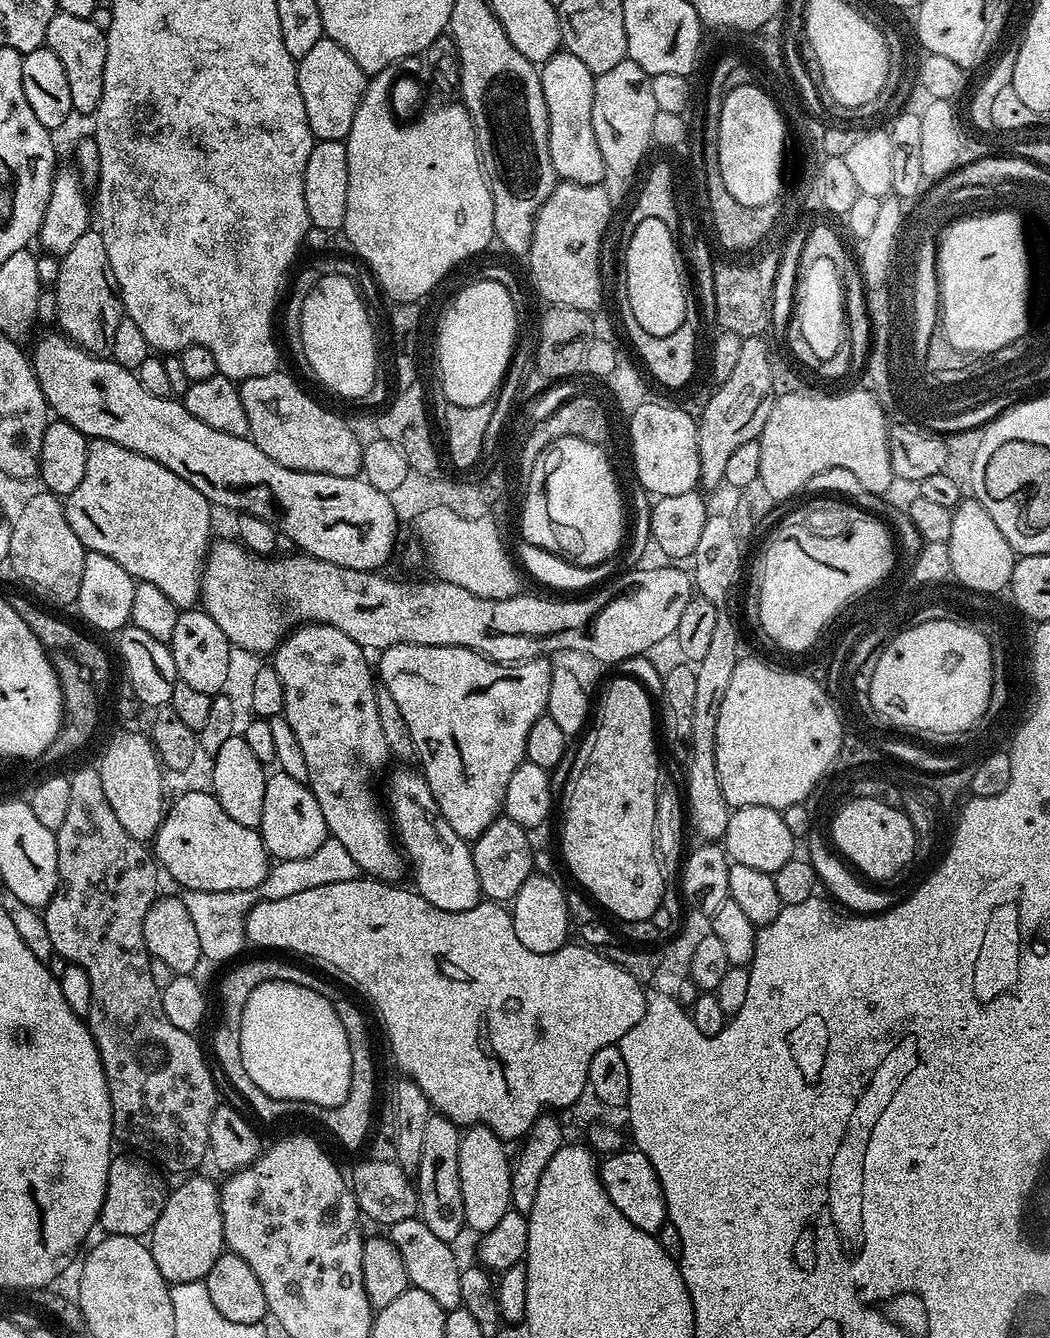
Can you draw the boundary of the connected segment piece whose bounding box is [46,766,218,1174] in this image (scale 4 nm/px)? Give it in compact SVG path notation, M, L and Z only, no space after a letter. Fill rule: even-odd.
M97 767L71 773L69 780L70 801L65 821L56 832L60 881L56 883L54 894L46 906L47 915L54 921L52 946L55 955L61 956L61 961L77 964L86 970L86 978L90 978L90 1010L86 1023L98 1046L106 1074L113 1137L128 1147L125 1149L155 1162L161 1169L192 1174L199 1169L196 1167L203 1162L204 1156L206 1160L209 1155L210 1118L218 1097L216 1080L204 1061L204 1052L195 1040L197 1037L186 1030L178 1030L178 1026L173 1026L170 1018L166 1018L166 1010L162 1010L161 988L150 975L144 919L146 910L150 910L152 903L158 899L158 864L153 853L146 850L147 845L130 837L119 825L103 793Z

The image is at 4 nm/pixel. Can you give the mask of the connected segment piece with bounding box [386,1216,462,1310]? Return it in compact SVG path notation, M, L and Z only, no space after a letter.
M411 1216L406 1218L406 1222L394 1222L386 1232L392 1245L402 1254L402 1262L406 1262L406 1274L409 1285L418 1290L426 1290L438 1306L445 1310L461 1307L462 1289L460 1284L461 1261L456 1261L455 1247L452 1244L442 1242L442 1238L437 1238L430 1226L426 1222Z

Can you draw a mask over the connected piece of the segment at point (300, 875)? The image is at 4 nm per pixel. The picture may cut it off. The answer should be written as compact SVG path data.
M329 838L322 842L322 846L318 846L318 850L314 850L314 854L306 854L306 858L290 858L273 863L268 869L268 876L250 891L185 889L180 897L193 919L201 957L205 961L226 962L246 948L245 920L257 901L290 898L290 894L302 894L302 890L314 890L314 886L330 886L330 882L350 882L360 875L360 867L354 862L354 858L350 858L350 853L342 846L342 842Z

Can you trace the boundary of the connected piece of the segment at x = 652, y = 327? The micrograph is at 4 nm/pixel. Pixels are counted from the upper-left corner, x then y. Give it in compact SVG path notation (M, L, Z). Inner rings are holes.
M664 226L662 228L640 228L640 232L634 233L632 240L632 289L626 292L630 298L630 310L634 310L634 318L638 320L638 326L642 326L648 338L659 338L661 334L671 328L682 326L690 312L689 293L680 292L680 281L686 278L686 265L681 253L672 249L673 237L664 240Z

